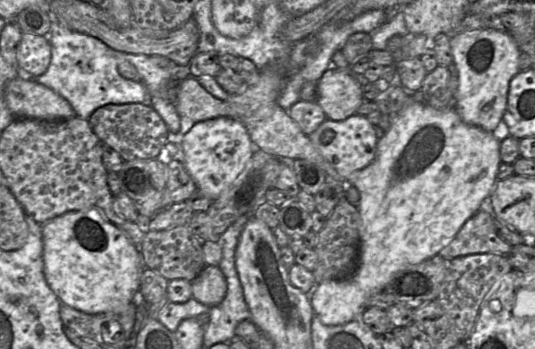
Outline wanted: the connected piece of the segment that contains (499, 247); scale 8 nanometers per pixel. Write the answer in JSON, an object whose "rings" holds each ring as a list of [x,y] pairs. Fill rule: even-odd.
{"rings":[[[479,210],[463,224],[439,255],[444,260],[479,253],[507,255],[511,247],[497,234],[493,215]]]}

